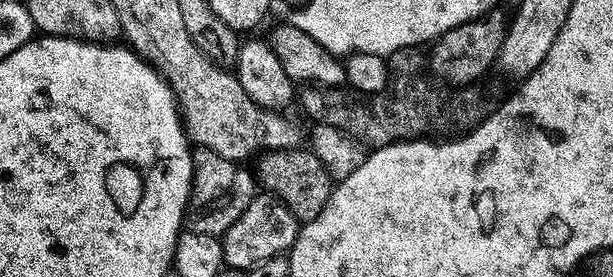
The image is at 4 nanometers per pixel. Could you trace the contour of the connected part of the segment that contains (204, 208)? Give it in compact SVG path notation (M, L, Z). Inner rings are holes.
M206 148L193 152L193 184L185 207L184 227L195 234L221 238L249 206L255 195L255 176L252 171L240 172L234 161L223 158Z

